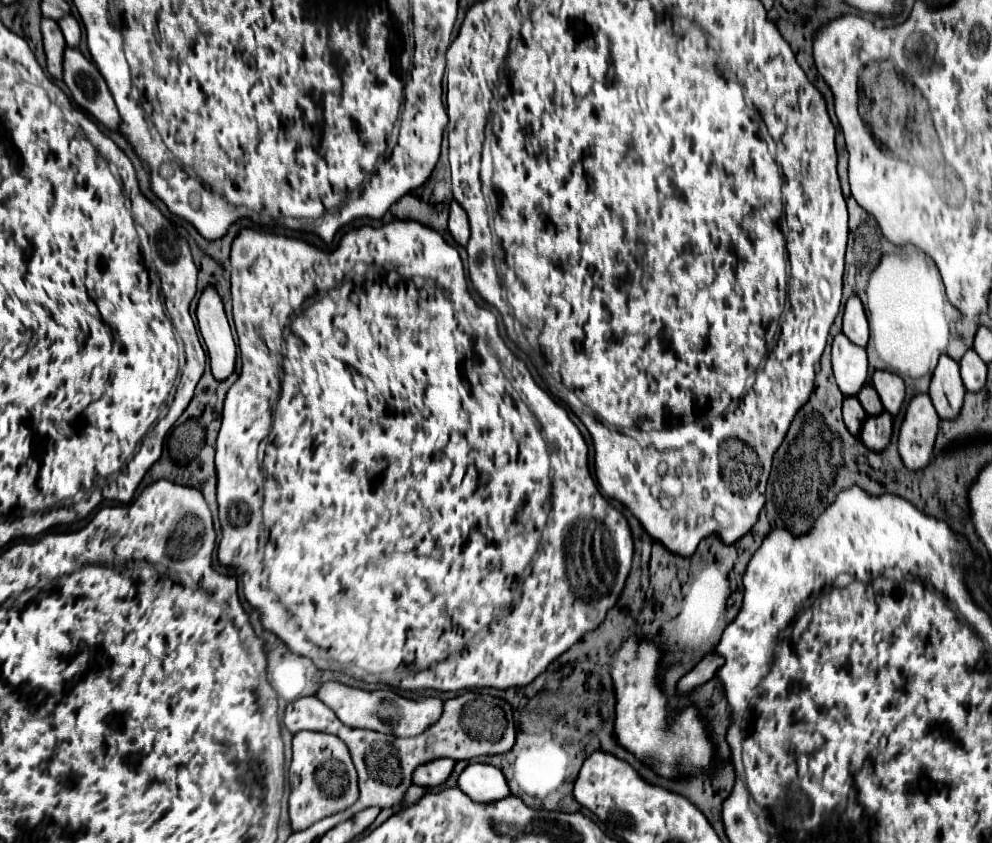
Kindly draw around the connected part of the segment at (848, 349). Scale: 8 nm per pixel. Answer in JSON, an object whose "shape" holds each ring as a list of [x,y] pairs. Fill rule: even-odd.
{"shape":[[[844,333],[834,337],[832,343],[834,377],[844,395],[858,395],[868,377],[868,355],[864,347],[856,347]]]}

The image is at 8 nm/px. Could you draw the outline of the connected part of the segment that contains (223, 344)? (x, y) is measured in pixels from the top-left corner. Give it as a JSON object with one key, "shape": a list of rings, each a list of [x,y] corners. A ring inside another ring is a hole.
{"shape":[[[208,285],[202,291],[196,309],[196,319],[198,319],[198,329],[206,343],[212,375],[218,381],[224,381],[234,371],[236,365],[236,343],[224,313],[222,299],[214,285]]]}

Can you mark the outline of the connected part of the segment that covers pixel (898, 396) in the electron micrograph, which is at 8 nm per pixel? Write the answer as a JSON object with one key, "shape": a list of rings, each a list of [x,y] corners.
{"shape":[[[876,371],[874,373],[874,389],[878,391],[884,409],[890,415],[896,415],[904,403],[906,387],[900,375],[890,373],[890,371]]]}

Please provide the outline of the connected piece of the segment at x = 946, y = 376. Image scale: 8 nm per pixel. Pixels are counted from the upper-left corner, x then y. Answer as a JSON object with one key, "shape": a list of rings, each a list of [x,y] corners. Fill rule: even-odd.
{"shape":[[[942,355],[930,383],[930,397],[938,415],[942,419],[958,417],[964,403],[964,395],[966,387],[960,377],[960,365],[948,355]]]}

